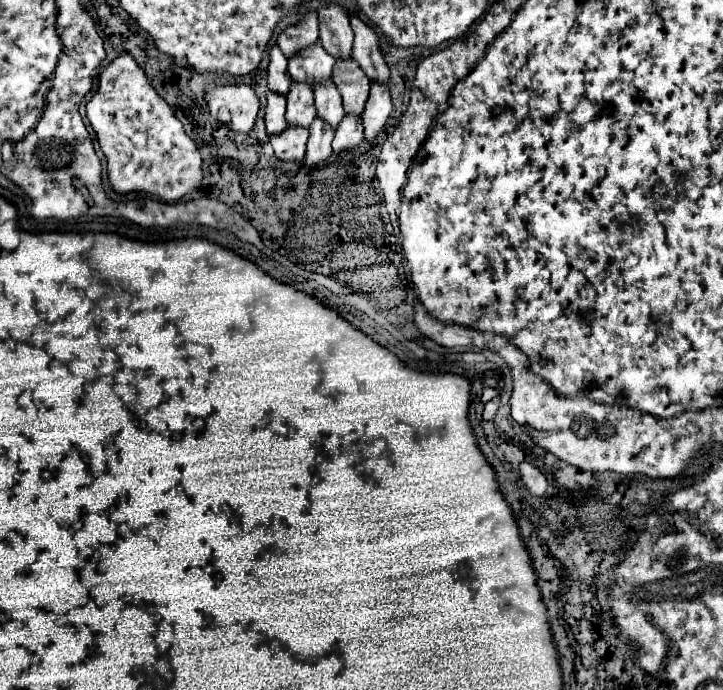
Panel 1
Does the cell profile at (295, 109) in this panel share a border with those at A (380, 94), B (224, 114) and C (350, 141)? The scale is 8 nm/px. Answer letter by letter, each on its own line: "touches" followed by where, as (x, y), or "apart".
A: apart
B: apart
C: apart

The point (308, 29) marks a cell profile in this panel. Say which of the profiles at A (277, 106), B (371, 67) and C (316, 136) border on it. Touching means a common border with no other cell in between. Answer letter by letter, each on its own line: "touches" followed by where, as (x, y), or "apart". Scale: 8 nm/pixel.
A: apart
B: apart
C: apart

